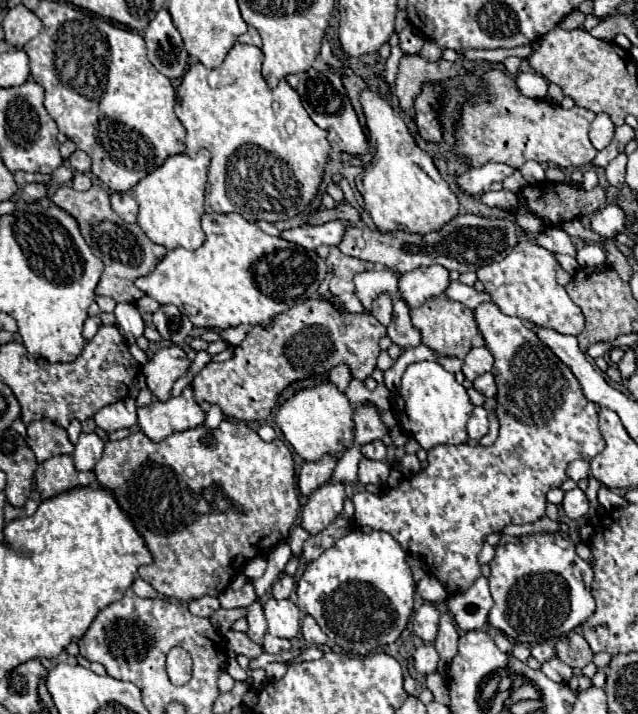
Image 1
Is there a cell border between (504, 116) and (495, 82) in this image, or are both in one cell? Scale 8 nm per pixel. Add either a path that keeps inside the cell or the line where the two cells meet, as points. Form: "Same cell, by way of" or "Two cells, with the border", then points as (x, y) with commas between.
Same cell, by way of (503, 113)

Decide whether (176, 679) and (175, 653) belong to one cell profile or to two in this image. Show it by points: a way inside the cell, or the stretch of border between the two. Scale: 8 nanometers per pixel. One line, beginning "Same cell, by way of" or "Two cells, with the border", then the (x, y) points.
Same cell, by way of (175, 666)

